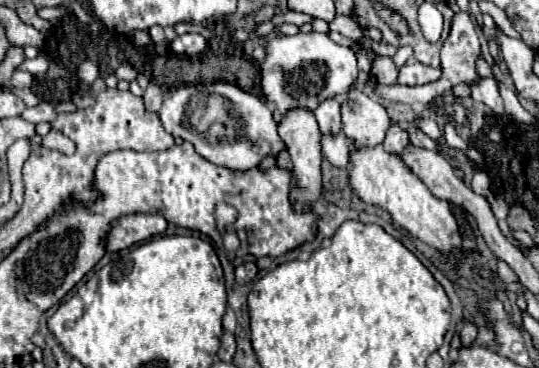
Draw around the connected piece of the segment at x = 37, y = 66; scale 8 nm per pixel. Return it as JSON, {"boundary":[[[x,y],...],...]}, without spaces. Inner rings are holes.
{"boundary":[[[41,52],[41,56],[37,56],[35,60],[25,60],[19,68],[21,68],[21,70],[27,70],[27,72],[31,72],[31,74],[45,74],[47,66],[49,66],[49,58]]]}

